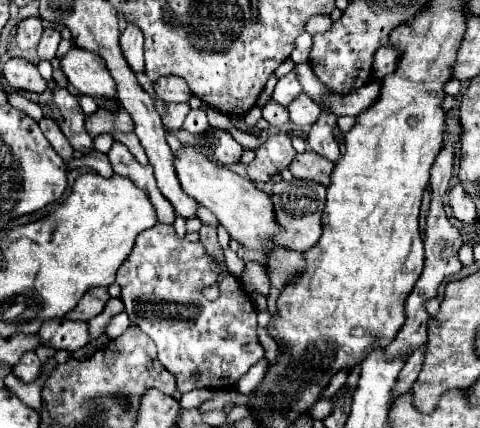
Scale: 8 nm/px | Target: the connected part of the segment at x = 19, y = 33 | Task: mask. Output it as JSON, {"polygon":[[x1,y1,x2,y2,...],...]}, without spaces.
{"polygon":[[24,18,20,24,18,24,18,30,16,30,16,44,20,50,36,50,38,44,40,44,40,36,42,36,42,22,40,18]]}

